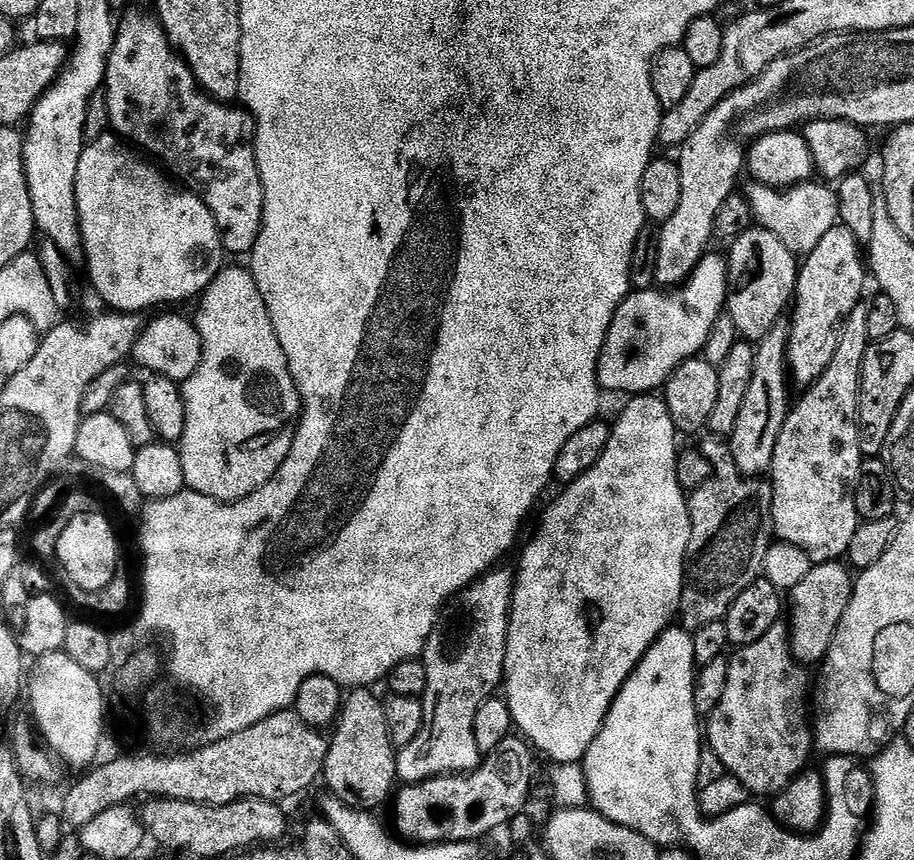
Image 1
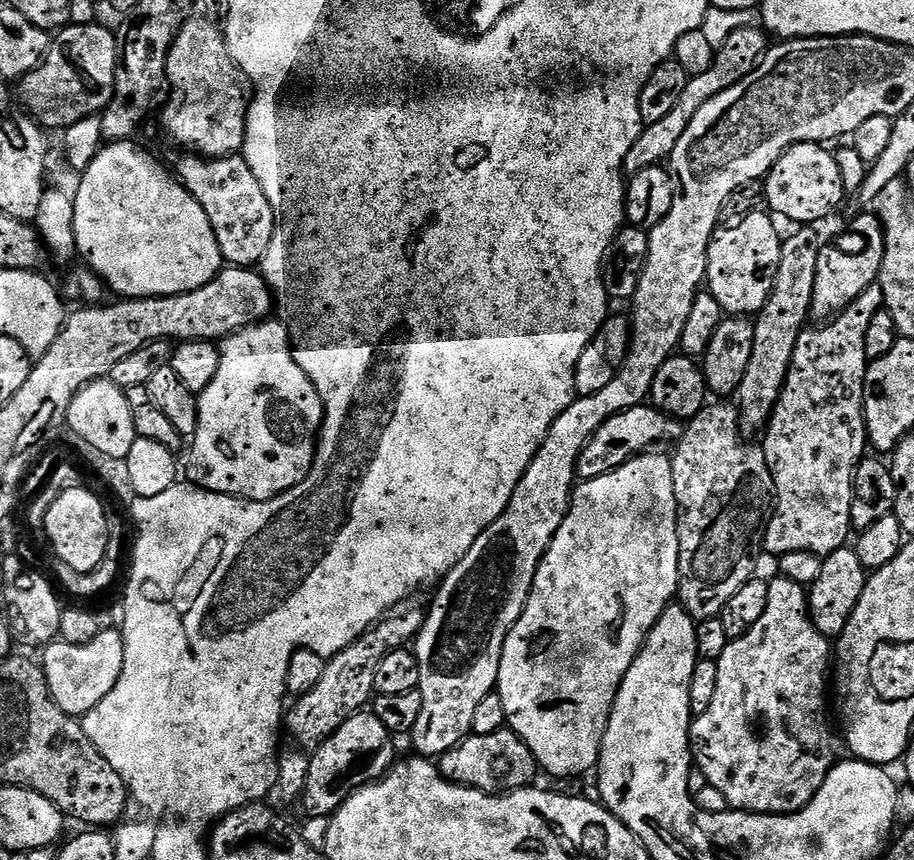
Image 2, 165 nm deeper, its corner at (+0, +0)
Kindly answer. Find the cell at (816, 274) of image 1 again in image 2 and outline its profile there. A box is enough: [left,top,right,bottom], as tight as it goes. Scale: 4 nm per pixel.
[811,210,884,322]

